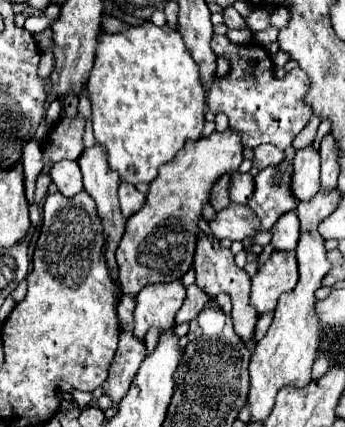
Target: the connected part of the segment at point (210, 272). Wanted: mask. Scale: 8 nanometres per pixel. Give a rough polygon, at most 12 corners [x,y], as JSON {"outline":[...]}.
{"outline":[[203,231],[193,269],[207,295],[233,301],[235,333],[249,343],[257,313],[249,275]]}

